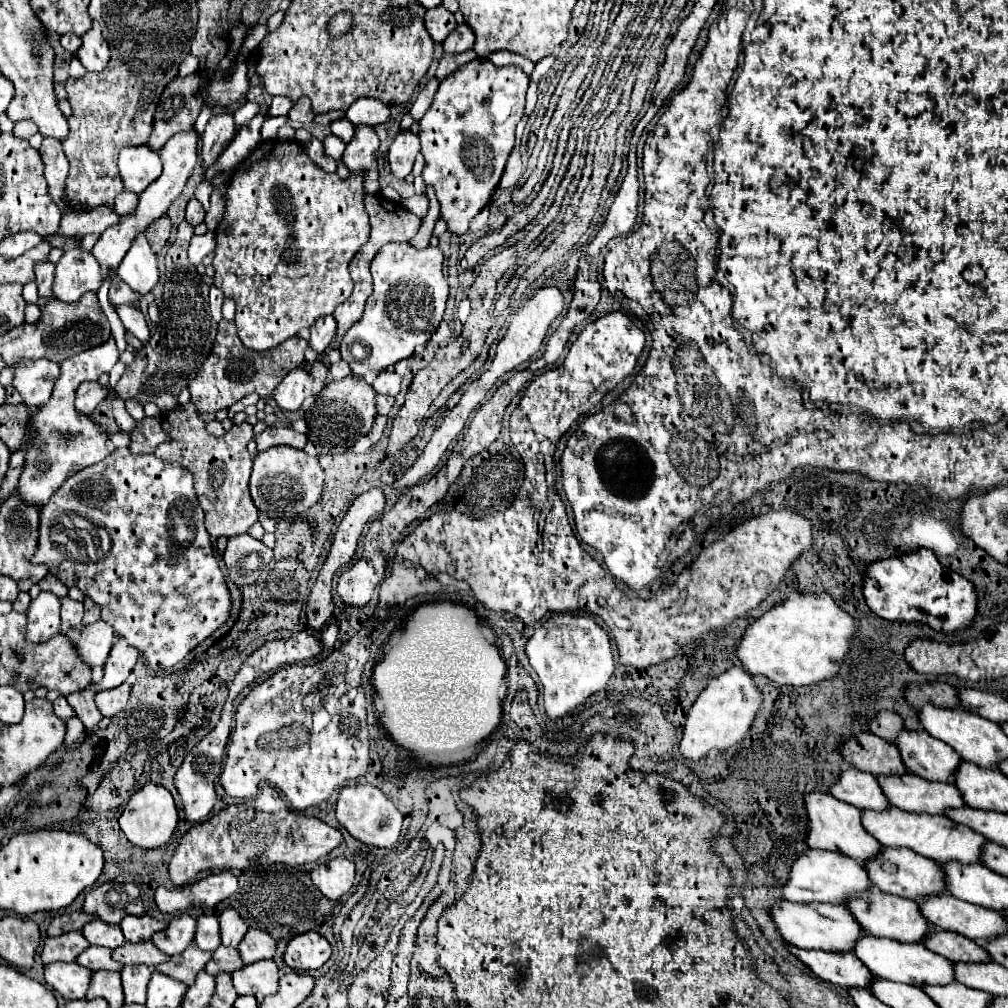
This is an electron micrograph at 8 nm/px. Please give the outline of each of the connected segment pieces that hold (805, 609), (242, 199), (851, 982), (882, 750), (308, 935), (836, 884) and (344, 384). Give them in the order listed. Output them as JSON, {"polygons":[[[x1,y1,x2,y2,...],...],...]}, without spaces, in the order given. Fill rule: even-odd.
{"polygons":[[[792,590,786,600,776,602,768,612,756,618,734,654,750,674,760,674,778,686,810,686,832,678,852,648,856,620,842,612,828,594,802,594]],[[268,140,262,142,250,156,234,170,234,176,230,180,228,192,226,192,226,212,222,222,216,228,216,250,214,250,214,286,218,286,226,298,236,300,236,328,242,344,248,350,254,352,266,352,270,348,276,348,280,342,284,342,290,336,296,336,300,328,310,328,320,316,332,314,338,304,346,302,352,294,352,278,348,274,348,264,354,258,354,254,362,248,362,244,370,236,370,222,368,214,364,210,364,180,360,176,350,174,348,180,340,180,338,174,328,174,324,172,318,164,310,160,310,156,304,152,304,148,298,142,278,142,278,140]],[[786,946,804,966,808,966,818,978,832,982,842,988,868,988,872,982,870,970,858,962,854,954,826,954,824,950,802,950,796,946]],[[870,732,856,734,854,740,844,738,840,744,840,754,854,768,870,772,874,776,906,772,898,748,892,742,886,742]],[[304,932,294,936,284,952,284,964,294,970,314,970,320,968,332,954,332,948,324,936,318,932]],[[804,850,798,854,798,860,792,862,788,880,778,886,782,896,790,902,828,902,828,904,844,904,852,898,852,894,860,894,870,890,872,884,866,876,866,870,854,862,854,858,846,858,846,854,830,852,830,850]],[[350,376,338,382,328,382,320,394,316,394,308,408,304,410,308,422,308,440,322,454,342,454,360,436,366,436,376,420,376,392,374,388,358,376]]]}

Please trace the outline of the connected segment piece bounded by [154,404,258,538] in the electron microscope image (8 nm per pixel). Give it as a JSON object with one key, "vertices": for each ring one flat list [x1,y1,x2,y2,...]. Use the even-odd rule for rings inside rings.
{"vertices":[[178,404,174,410,170,410,170,414,162,418,162,428,170,434,172,442,160,444,154,454,166,462,178,462,194,476,194,490,206,516,208,534,212,538,232,538,246,532,258,520,258,510,248,494,252,456,248,454,246,444,254,436,252,426,240,424,230,428,228,434,214,438,206,432,202,418,194,410,194,404]]}

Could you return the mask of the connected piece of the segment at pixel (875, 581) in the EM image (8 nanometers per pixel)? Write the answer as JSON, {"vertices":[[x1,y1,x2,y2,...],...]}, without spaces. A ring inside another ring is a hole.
{"vertices":[[918,548,900,558,872,562,864,572,862,594,874,614,892,622,920,620,930,624,934,630,956,632,970,626,976,616,976,592,972,582,944,568,934,552,926,548]]}

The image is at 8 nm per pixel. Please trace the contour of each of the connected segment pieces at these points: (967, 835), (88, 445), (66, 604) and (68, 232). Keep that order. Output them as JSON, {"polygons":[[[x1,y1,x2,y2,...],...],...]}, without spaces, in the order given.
{"polygons":[[[890,806,890,810,862,810,862,826,872,834,882,846,892,846,892,848,910,848,926,858,932,858,934,862,942,864,948,860,960,860,960,862,980,862,980,852,982,844,986,838,982,834,976,834,968,826,956,824,950,818,944,816,930,816,930,814,910,814,904,810,898,810]],[[114,338,104,342,98,348,86,350,82,354,76,354,74,358,66,358,66,362,60,364,60,376,54,384,52,396,48,402,32,410,28,422,26,422,26,436,32,440,26,446,24,452,24,470,18,480,18,494,28,506,44,506,48,498,78,470,98,464,104,460,110,450,106,446,108,434,102,432,88,416,82,416,76,406,76,390,82,382,96,382,102,374,110,372,110,368,118,362,118,348,114,344]],[[62,598,62,608,60,608,60,618,64,624,70,626,80,626,82,624,82,616,84,616,84,606,80,602,74,602,72,598]],[[100,206,94,212,66,212,56,234,64,238,76,238,94,232,102,234,102,230,118,224,118,218,120,216,108,206]]]}

